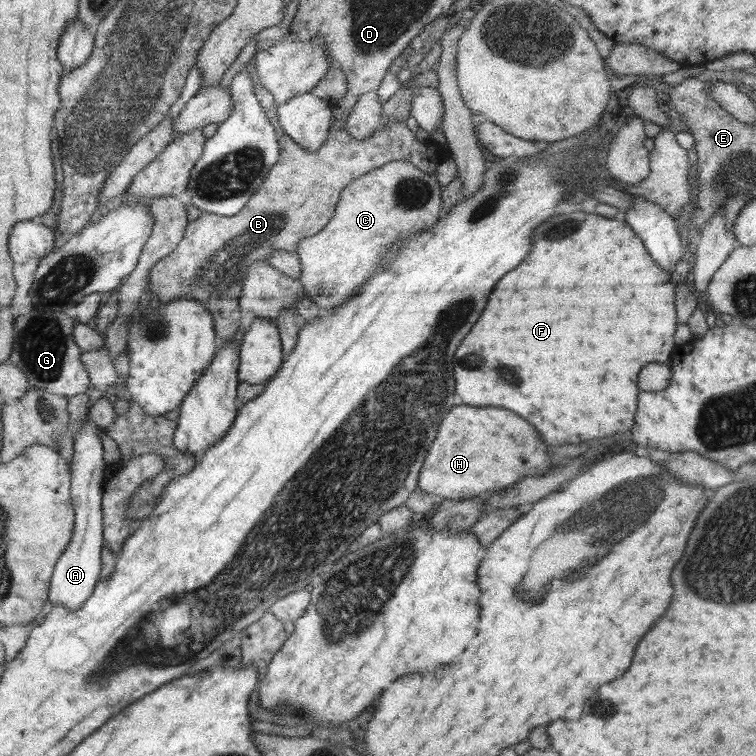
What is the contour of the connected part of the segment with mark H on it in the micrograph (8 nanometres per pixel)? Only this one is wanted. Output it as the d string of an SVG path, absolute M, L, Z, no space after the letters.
M464 404L459 406L451 405L446 416L444 416L444 420L440 423L436 440L432 442L428 449L426 458L424 459L424 464L422 465L419 474L418 486L428 494L435 494L440 499L446 498L452 501L458 500L458 498L468 499L474 498L475 496L486 497L491 493L500 492L503 488L515 486L515 484L525 476L540 476L541 474L548 472L554 463L554 458L554 456L549 456L548 448L546 448L544 440L540 440L540 434L536 432L536 428L534 428L532 424L528 424L524 418L520 418L518 414L508 412L508 410L504 410L504 408L472 408L472 406L464 406Z

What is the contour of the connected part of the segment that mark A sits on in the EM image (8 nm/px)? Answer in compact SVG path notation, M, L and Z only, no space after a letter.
M89 418L89 421L74 435L73 441L74 441L74 450L73 450L73 459L71 462L71 503L72 508L75 513L75 523L73 528L73 535L71 536L70 542L68 543L68 546L66 547L66 550L62 553L62 556L56 561L53 575L51 576L49 591L48 591L48 598L47 600L50 600L50 602L53 604L53 606L59 606L61 604L62 606L65 606L65 608L69 608L69 610L78 610L86 600L89 599L89 596L93 593L93 590L95 589L96 584L99 583L100 579L102 578L101 570L103 567L102 559L101 559L101 550L104 547L104 539L103 539L103 508L102 508L102 498L103 498L103 479L104 477L104 470L107 466L106 462L104 461L104 449L102 448L102 441L100 441L100 436L98 435L99 429L101 429L92 419Z

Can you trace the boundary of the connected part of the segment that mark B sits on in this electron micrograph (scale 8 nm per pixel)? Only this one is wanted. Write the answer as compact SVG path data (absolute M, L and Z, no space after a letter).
M333 120L329 126L328 138L316 152L304 150L286 134L279 138L279 147L280 154L276 164L268 171L265 181L256 189L238 214L229 217L200 213L196 220L187 221L184 237L178 247L168 256L158 260L151 269L149 290L152 299L166 305L166 303L172 303L178 295L184 295L202 303L212 315L219 344L231 340L236 330L243 327L242 310L239 309L238 299L250 265L256 261L267 261L268 256L274 251L297 253L300 240L315 236L332 218L341 192L348 184L393 160L411 162L422 172L435 176L436 167L450 157L450 151L444 145L430 139L418 140L402 121L392 121L392 123L387 121L385 126L373 131L368 138L356 140L348 134L344 122Z

